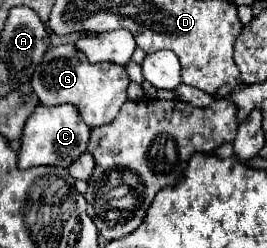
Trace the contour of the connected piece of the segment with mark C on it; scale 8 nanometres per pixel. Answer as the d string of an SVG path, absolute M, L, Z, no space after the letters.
M39 105L35 113L27 119L23 135L21 135L21 151L19 151L19 169L29 169L37 165L57 165L69 167L79 155L87 151L87 143L91 137L91 129L83 119L79 119L79 111L71 105L47 107Z

